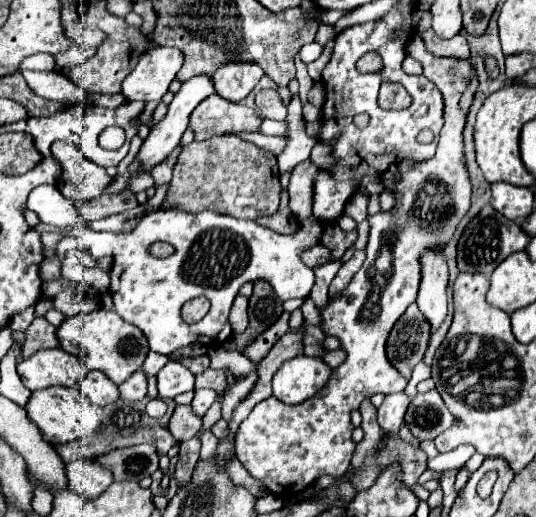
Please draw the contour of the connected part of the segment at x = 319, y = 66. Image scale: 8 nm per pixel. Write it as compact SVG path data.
M334 38L330 40L330 42L326 42L324 44L324 50L322 50L322 56L316 60L316 62L310 62L308 64L308 74L310 74L310 78L312 80L320 80L320 74L322 74L322 70L324 70L324 66L328 64L328 60L330 60L330 48L334 46Z

